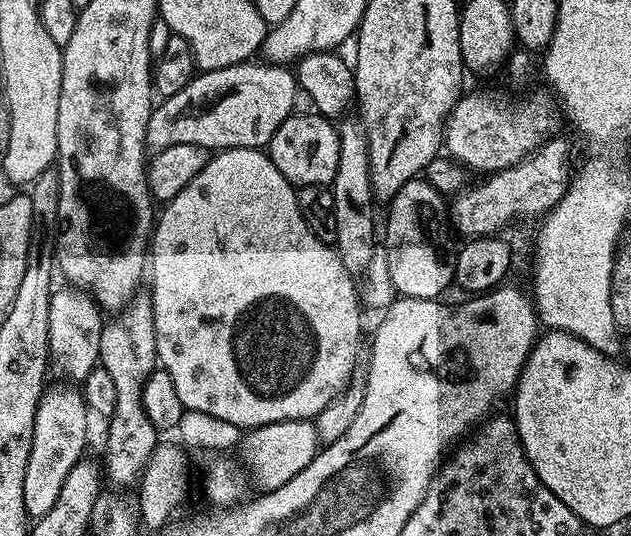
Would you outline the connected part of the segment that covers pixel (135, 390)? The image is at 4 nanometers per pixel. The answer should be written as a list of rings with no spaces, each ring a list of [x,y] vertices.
[[[147,293],[136,294],[128,304],[127,310],[116,323],[108,322],[101,333],[99,361],[101,366],[113,377],[117,388],[117,409],[115,416],[106,420],[107,440],[103,443],[103,467],[107,475],[119,487],[127,487],[136,482],[146,469],[147,462],[161,435],[146,416],[142,405],[143,384],[156,370],[155,326],[153,325],[153,305]]]

